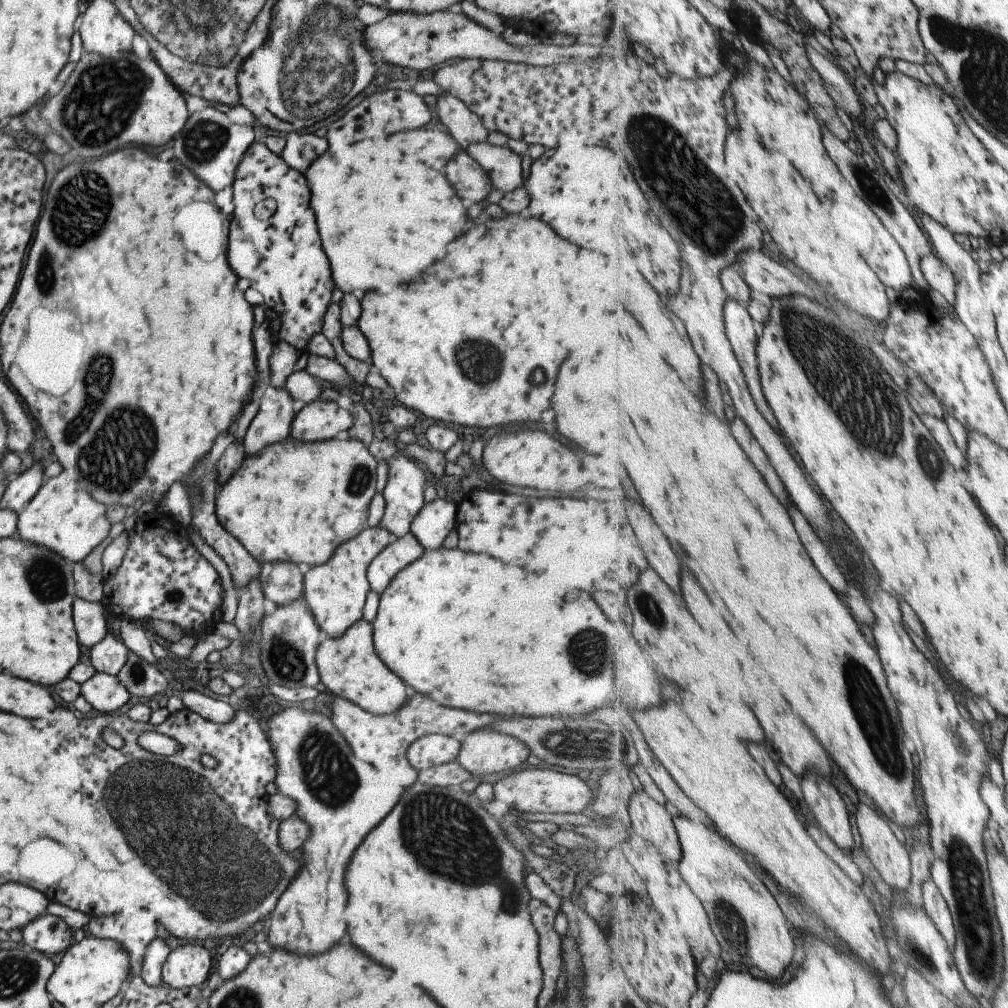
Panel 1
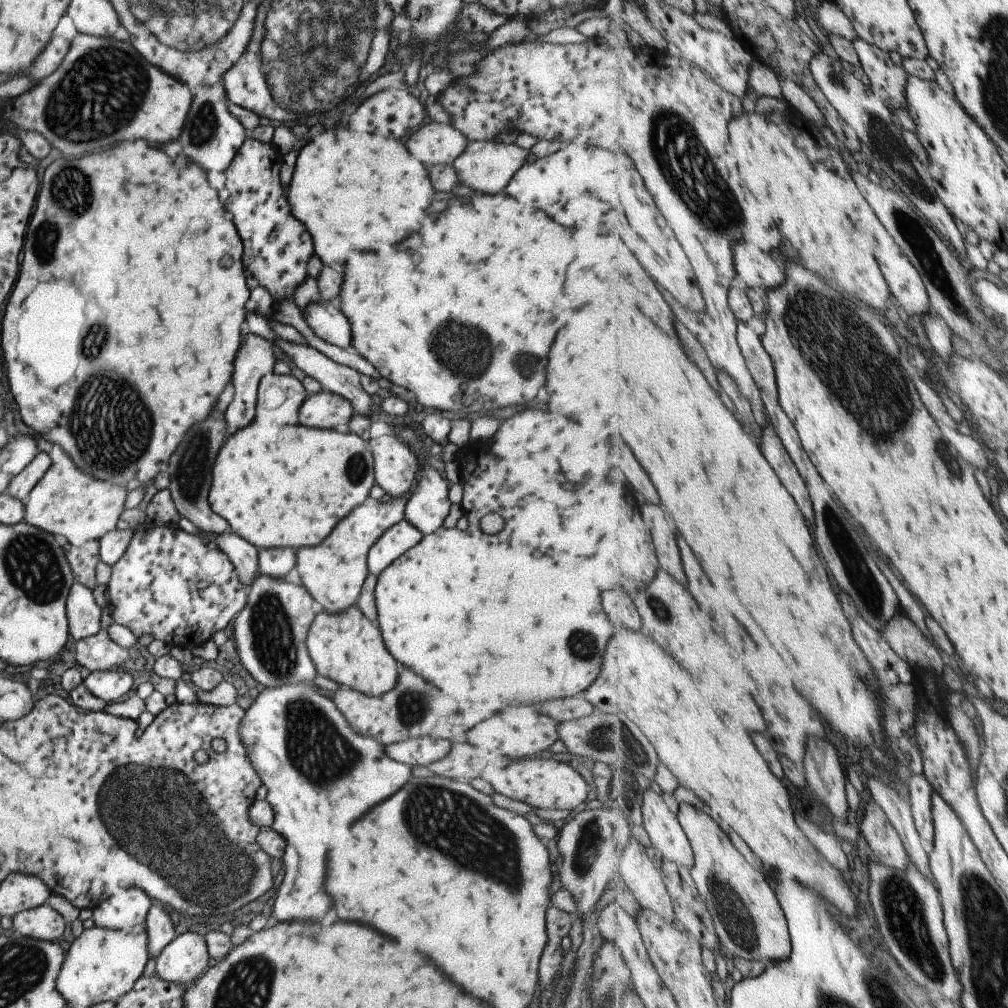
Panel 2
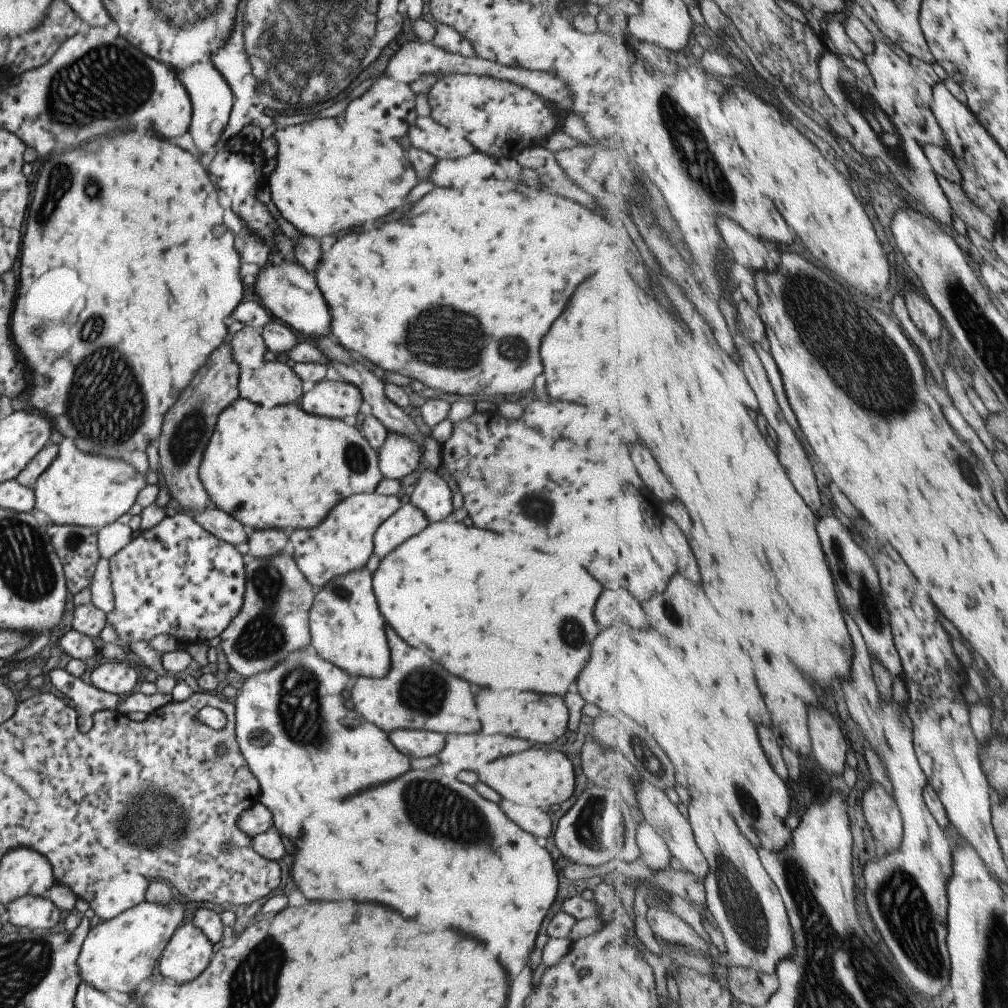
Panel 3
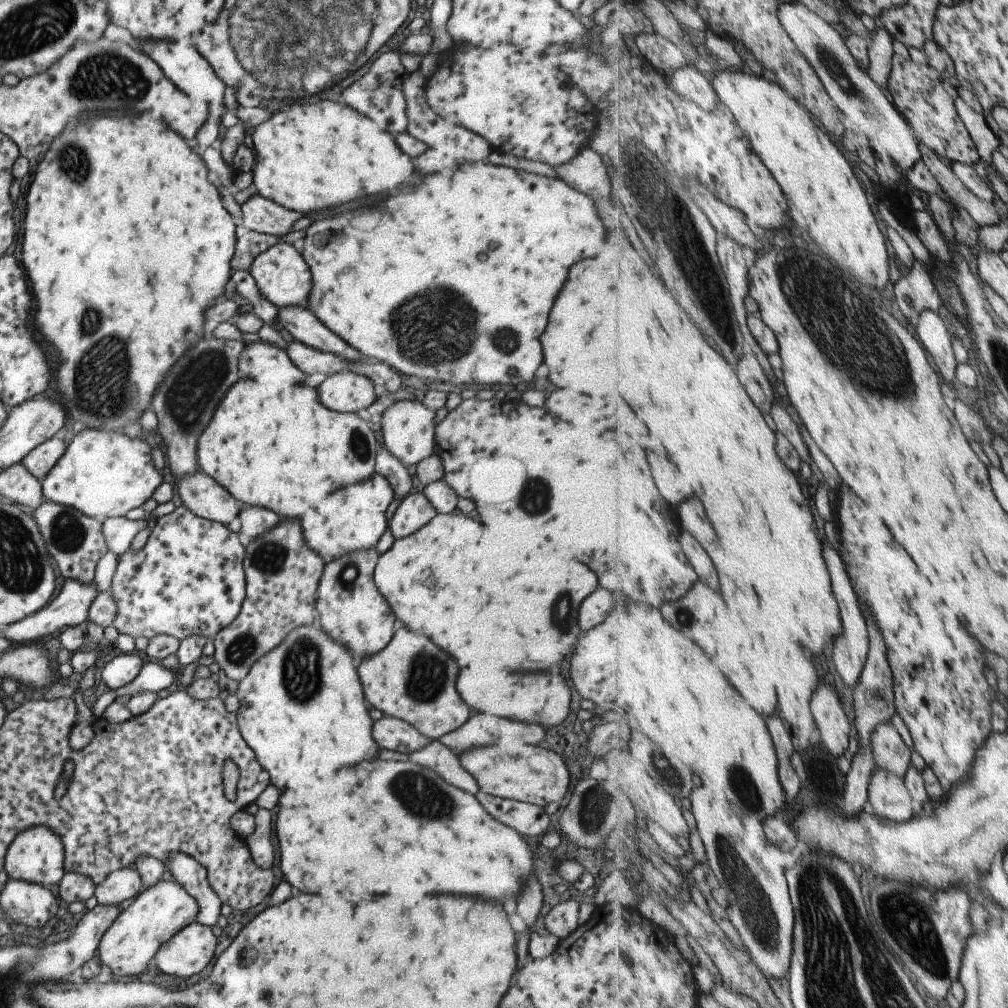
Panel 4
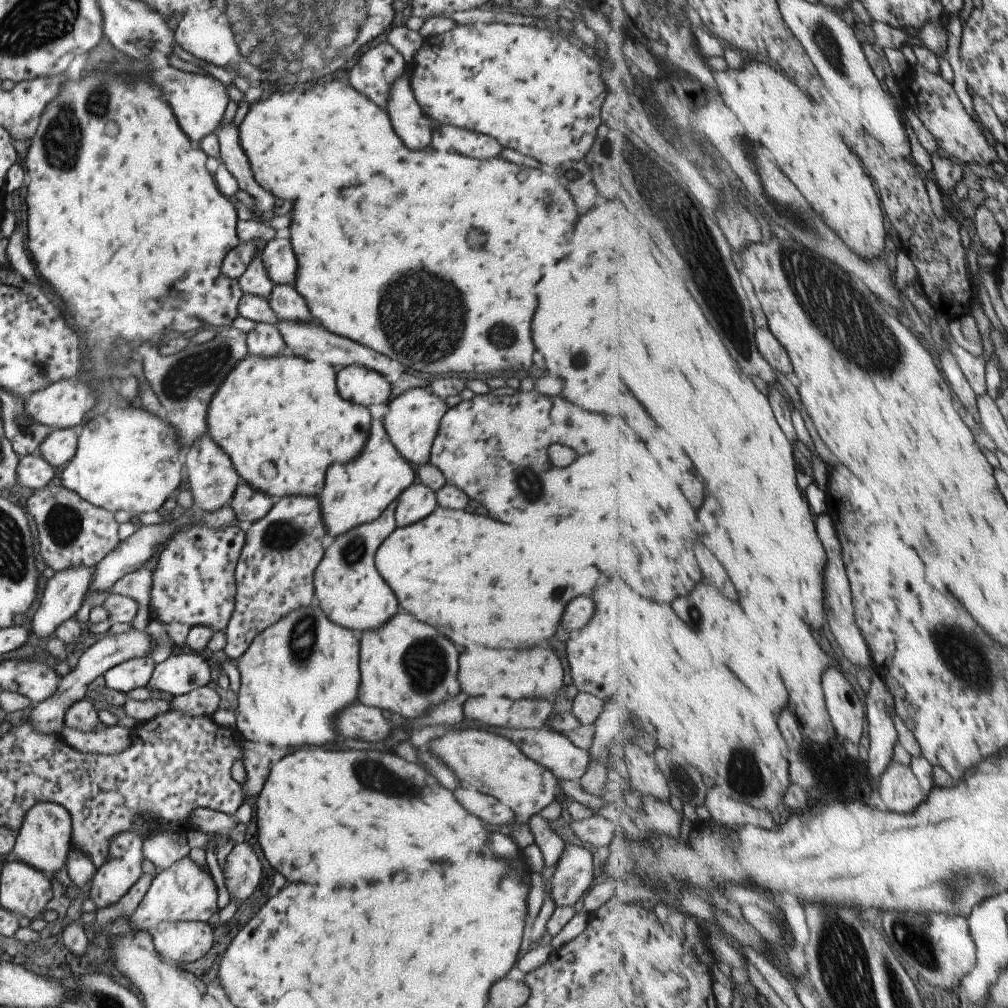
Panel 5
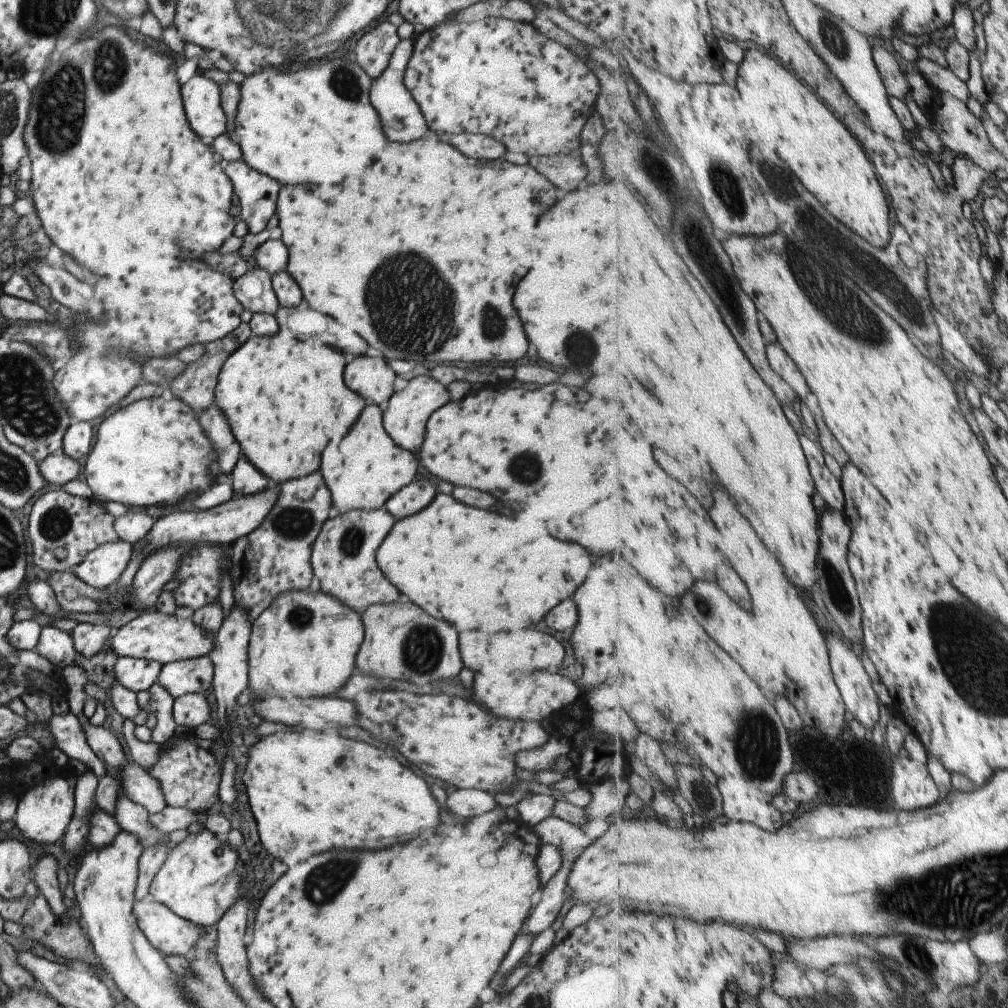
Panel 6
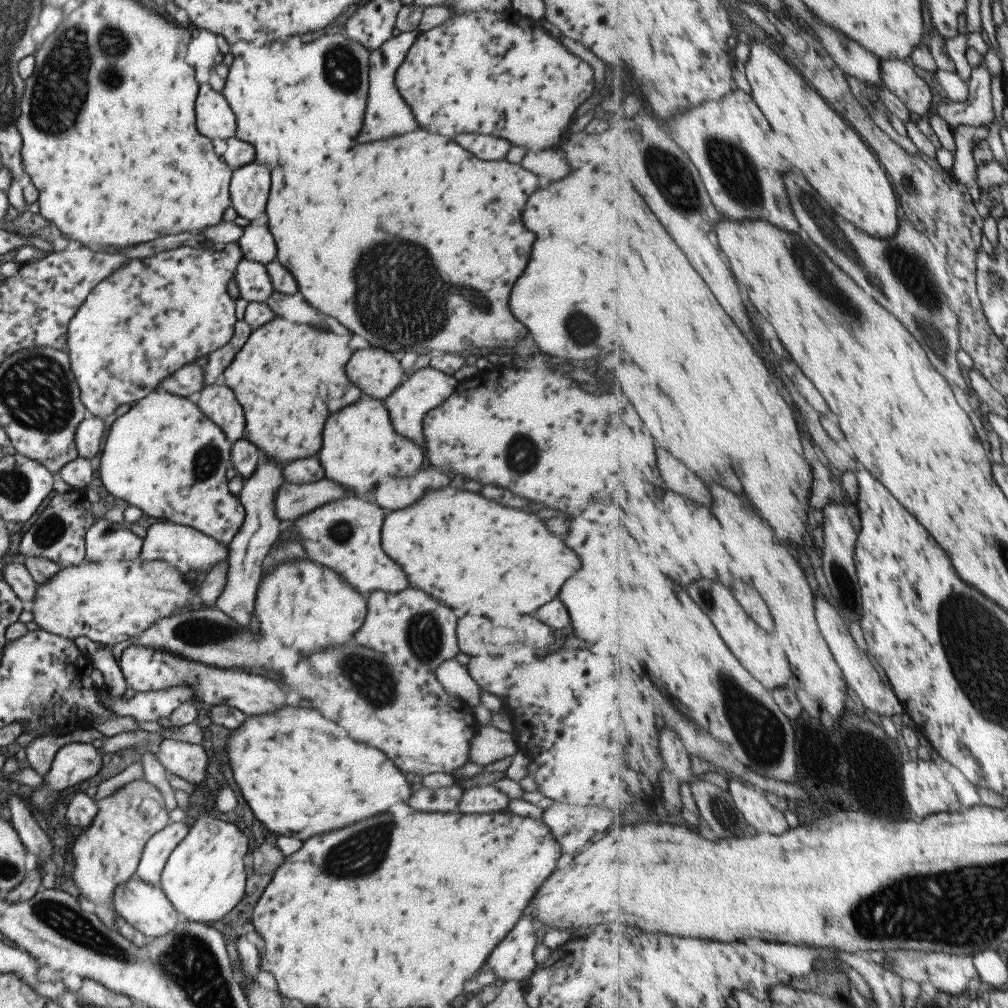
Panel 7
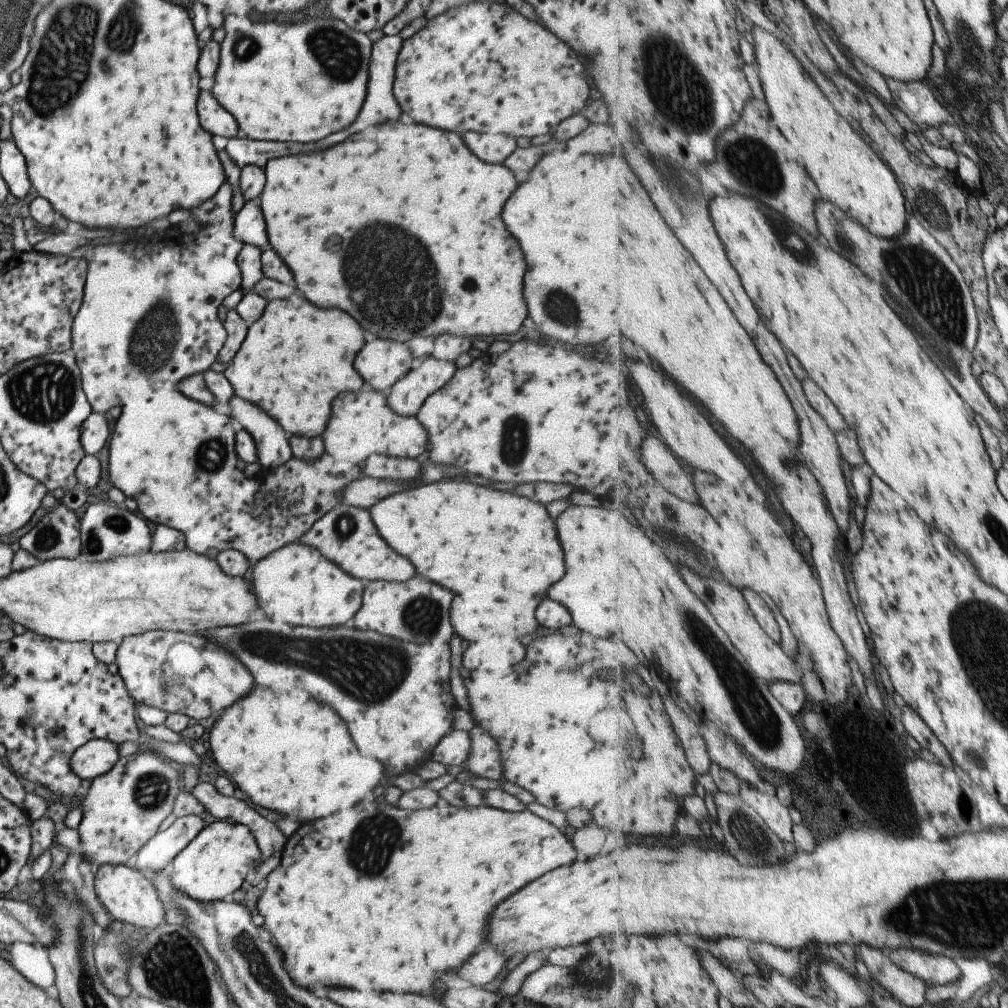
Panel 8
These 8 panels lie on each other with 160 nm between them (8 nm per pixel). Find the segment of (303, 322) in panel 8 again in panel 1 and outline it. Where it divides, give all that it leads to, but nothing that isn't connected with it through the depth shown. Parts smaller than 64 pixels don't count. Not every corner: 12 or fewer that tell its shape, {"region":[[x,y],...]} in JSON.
{"region":[[355,439],[263,446],[220,484],[257,562],[323,564],[365,525]]}

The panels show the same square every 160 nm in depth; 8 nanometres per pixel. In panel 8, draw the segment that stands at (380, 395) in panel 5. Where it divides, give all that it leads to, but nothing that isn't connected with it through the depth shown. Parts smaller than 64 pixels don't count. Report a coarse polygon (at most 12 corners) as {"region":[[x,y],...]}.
{"region":[[375,338],[353,366],[385,394],[411,368],[407,344]]}

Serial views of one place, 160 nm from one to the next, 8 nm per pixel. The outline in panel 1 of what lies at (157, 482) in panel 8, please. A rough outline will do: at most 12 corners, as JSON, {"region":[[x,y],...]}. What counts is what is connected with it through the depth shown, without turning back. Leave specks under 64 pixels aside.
{"region":[[52,469],[19,538],[71,564],[108,535],[106,507]]}

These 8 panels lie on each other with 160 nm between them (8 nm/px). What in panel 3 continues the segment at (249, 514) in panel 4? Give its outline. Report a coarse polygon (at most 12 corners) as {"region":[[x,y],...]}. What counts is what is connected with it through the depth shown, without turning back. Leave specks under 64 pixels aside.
{"region":[[249,530],[244,551],[253,557],[288,548],[288,532]]}

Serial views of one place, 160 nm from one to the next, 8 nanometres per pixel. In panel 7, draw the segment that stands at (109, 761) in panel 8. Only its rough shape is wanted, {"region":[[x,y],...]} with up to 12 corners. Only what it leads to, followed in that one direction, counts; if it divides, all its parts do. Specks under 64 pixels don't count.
{"region":[[73,742],[55,753],[32,803],[53,810],[60,792],[91,780],[101,755]]}

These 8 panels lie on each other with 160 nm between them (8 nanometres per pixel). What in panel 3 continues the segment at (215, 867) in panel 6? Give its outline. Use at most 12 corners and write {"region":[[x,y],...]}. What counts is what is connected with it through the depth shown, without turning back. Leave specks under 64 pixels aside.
{"region":[[178,897],[91,927],[80,981],[129,995],[183,920]]}

